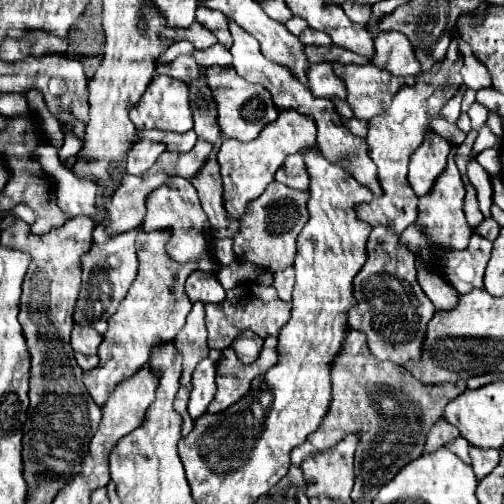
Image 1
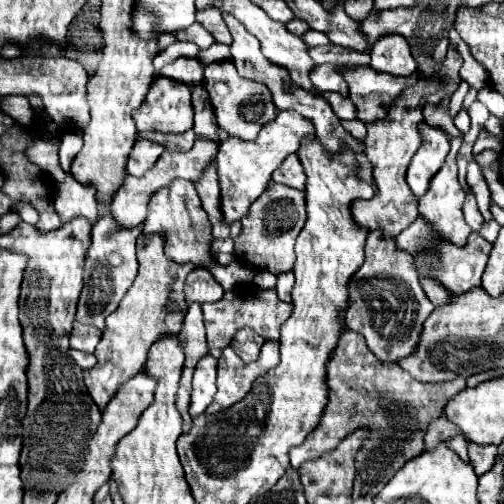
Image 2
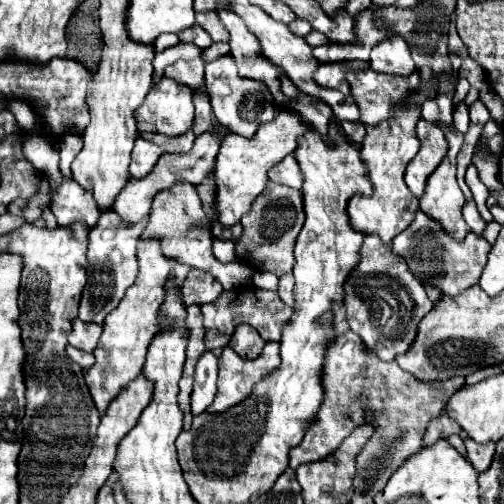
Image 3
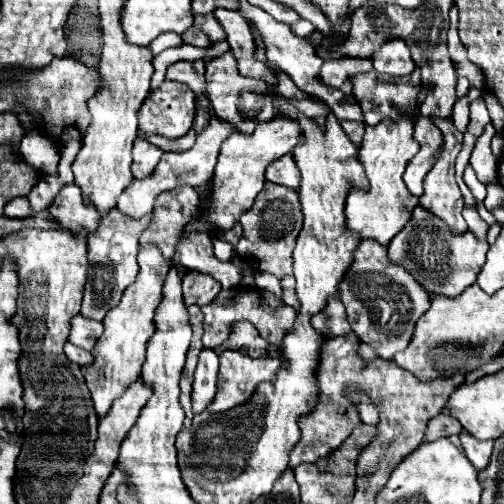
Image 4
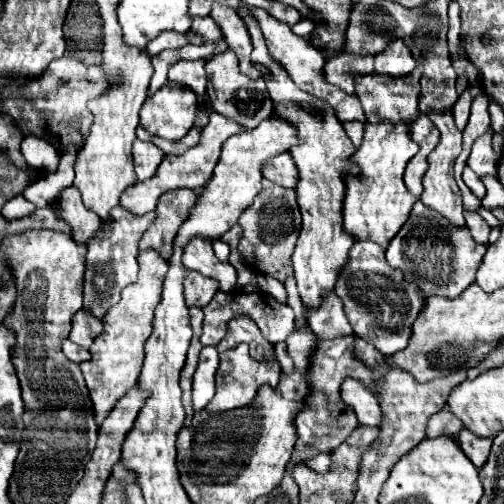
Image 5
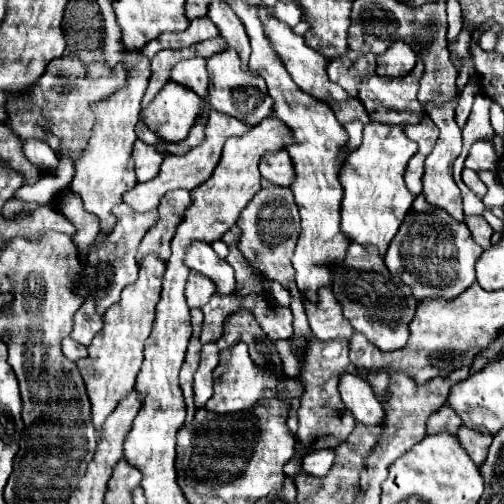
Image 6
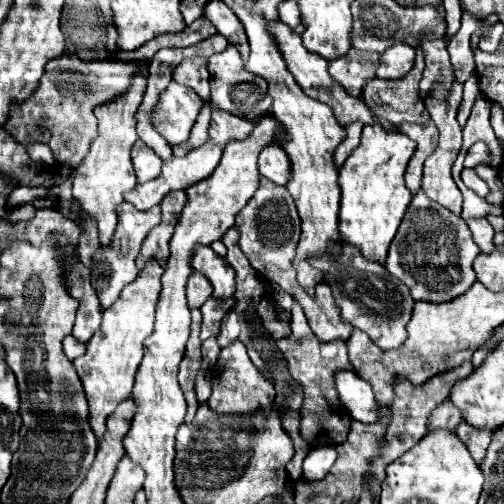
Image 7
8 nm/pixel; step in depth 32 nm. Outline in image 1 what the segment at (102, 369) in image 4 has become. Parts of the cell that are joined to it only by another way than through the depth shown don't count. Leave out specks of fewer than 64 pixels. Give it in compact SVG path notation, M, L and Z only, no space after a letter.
M160 230L160 232L138 232L136 238L136 252L140 260L138 276L132 282L126 298L120 302L116 314L108 320L108 332L100 344L98 356L100 364L98 368L84 372L84 386L94 398L96 404L104 404L108 394L120 384L122 380L130 378L132 372L140 370L148 358L154 346L160 346L164 342L174 340L174 336L180 332L180 328L186 322L186 316L192 308L186 292L184 292L184 282L186 278L196 272L218 272L220 264L212 254L202 256L196 262L176 262L172 256L166 254L166 244L170 240L170 230Z

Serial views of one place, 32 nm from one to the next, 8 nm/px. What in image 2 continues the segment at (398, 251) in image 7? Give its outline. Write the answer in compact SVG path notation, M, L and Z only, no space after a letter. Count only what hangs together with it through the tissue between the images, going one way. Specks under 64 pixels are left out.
M422 218L412 222L402 234L396 236L396 246L414 256L414 264L416 264L418 274L436 278L444 288L448 288L456 296L464 294L476 286L482 286L480 284L482 272L486 268L486 262L488 262L488 256L492 250L492 244L484 238L478 238L476 234L472 234L468 238L468 244L464 248L456 248L450 242L442 242L440 238L434 236L432 228Z

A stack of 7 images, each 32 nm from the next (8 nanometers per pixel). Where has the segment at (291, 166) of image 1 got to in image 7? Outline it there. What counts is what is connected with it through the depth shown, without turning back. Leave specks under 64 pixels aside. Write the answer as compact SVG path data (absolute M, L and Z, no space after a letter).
M278 146L264 148L260 158L258 158L258 170L260 170L260 174L264 178L272 180L274 184L286 186L288 184L288 172L290 172L286 152L282 148L278 148Z

